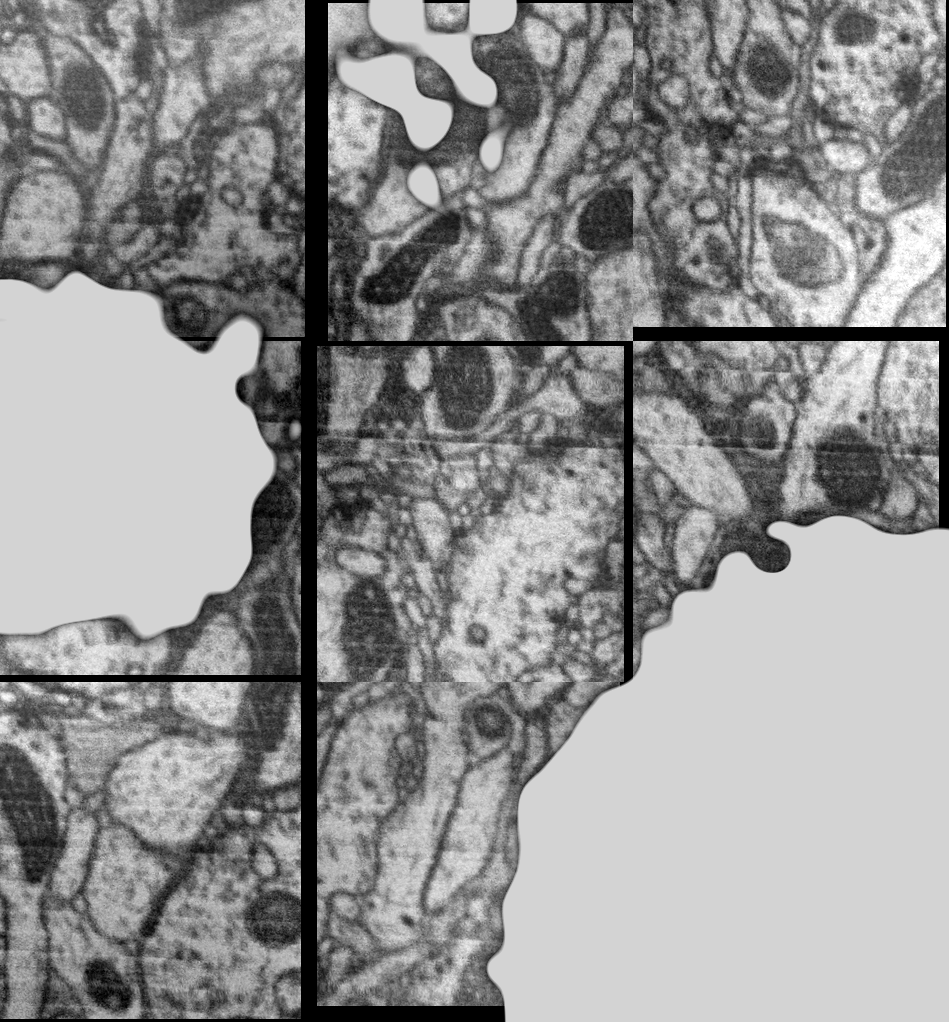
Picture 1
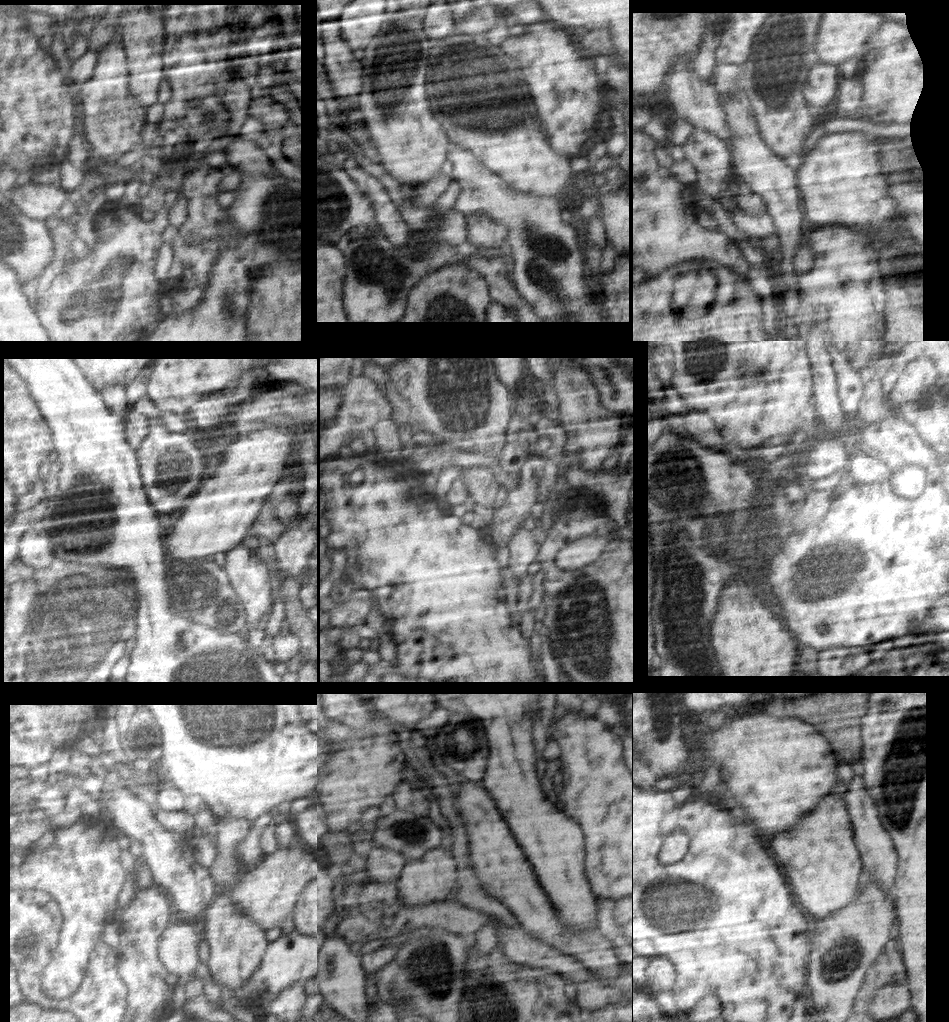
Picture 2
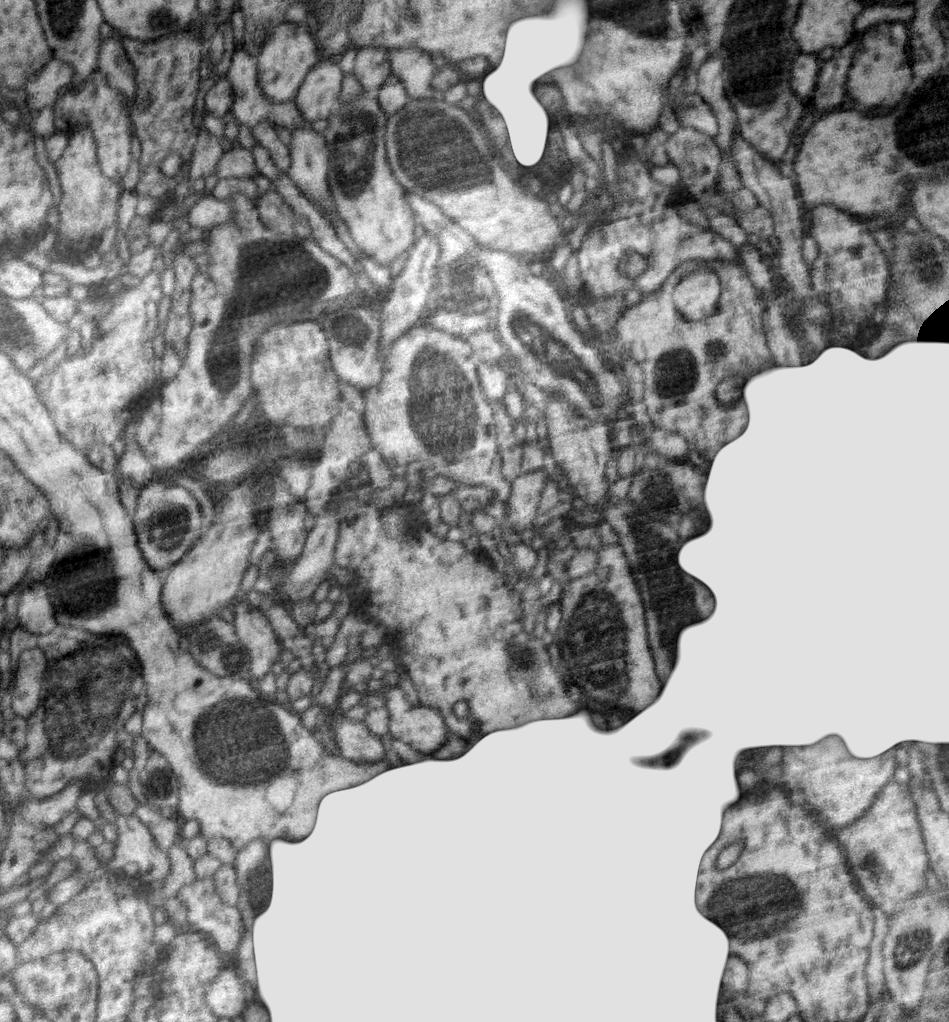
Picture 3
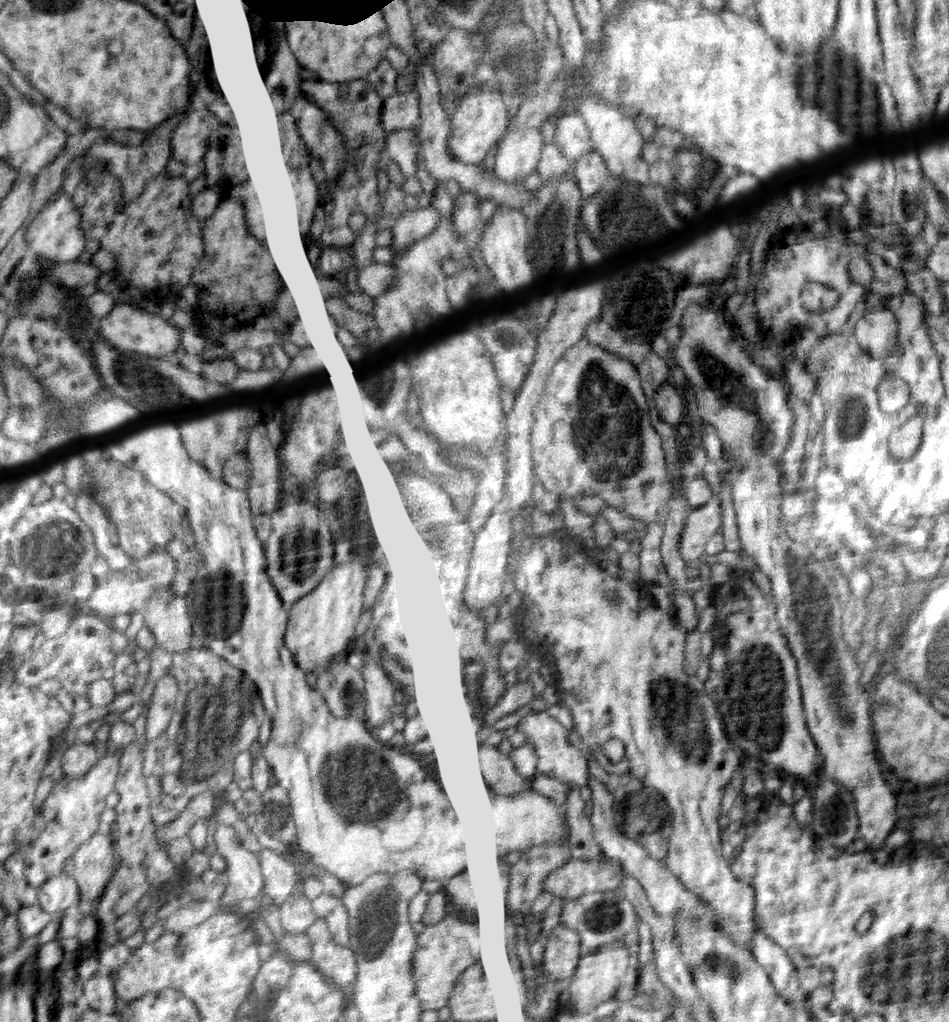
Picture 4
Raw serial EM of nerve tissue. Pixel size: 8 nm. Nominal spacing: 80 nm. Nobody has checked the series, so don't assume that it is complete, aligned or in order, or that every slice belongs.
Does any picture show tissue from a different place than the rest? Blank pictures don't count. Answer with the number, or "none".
none

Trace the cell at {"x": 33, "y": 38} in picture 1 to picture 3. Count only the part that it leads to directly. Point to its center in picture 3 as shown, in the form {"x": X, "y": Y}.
{"x": 825, "y": 18}

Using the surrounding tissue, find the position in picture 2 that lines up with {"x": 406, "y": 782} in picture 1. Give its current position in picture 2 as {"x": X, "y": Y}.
{"x": 552, "y": 791}

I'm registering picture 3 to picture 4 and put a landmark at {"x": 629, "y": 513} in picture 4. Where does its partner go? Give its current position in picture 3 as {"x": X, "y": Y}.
{"x": 464, "y": 484}

